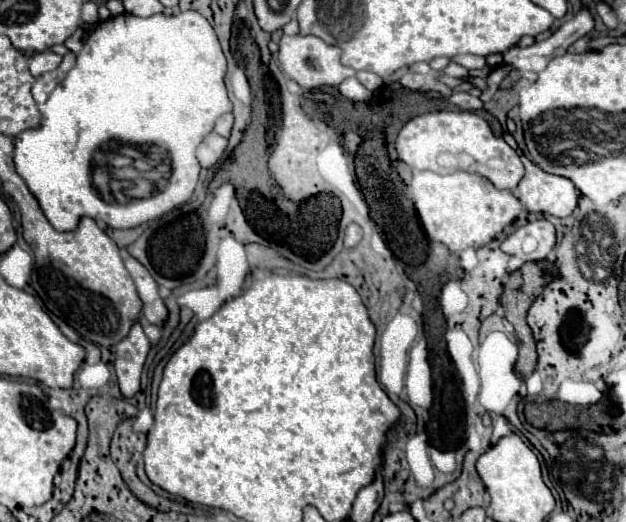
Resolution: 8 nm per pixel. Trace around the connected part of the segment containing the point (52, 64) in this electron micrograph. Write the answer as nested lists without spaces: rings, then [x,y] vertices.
[[[47,51],[47,53],[39,53],[35,57],[29,59],[29,71],[33,77],[39,77],[41,73],[47,73],[47,71],[53,71],[59,67],[61,63],[61,55],[53,53],[53,51]]]

